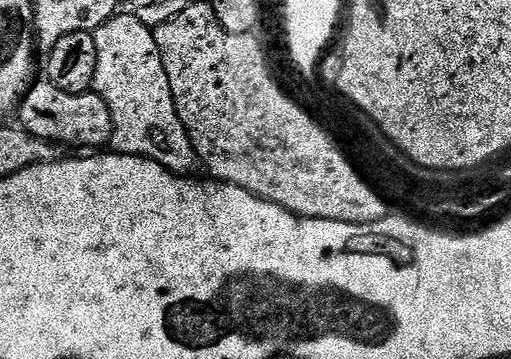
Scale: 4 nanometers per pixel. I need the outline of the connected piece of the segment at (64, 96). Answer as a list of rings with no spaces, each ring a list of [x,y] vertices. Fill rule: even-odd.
[[[47,80],[40,81],[32,85],[28,90],[28,95],[20,101],[18,119],[20,118],[19,125],[23,130],[30,132],[36,138],[41,138],[47,142],[55,142],[64,148],[67,148],[67,146],[104,148],[111,143],[112,117],[110,116],[110,108],[106,108],[106,104],[95,92],[71,94],[70,92],[62,92],[62,88],[58,88],[52,82]]]

